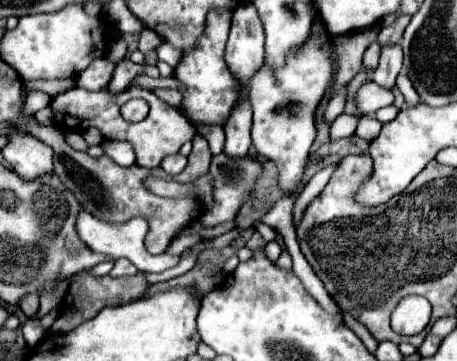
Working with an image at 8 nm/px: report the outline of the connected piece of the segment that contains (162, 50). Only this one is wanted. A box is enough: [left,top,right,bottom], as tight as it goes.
[156,42,182,68]

